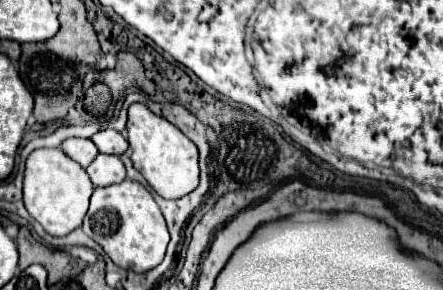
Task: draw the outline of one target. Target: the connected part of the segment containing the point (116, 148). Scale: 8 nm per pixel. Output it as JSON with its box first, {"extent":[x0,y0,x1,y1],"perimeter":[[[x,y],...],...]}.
{"extent":[91,129,129,155],"perimeter":[[[105,129],[105,131],[99,131],[91,137],[91,141],[97,145],[99,153],[113,153],[113,155],[121,155],[127,151],[129,143],[127,139],[115,131],[115,129]]]}

